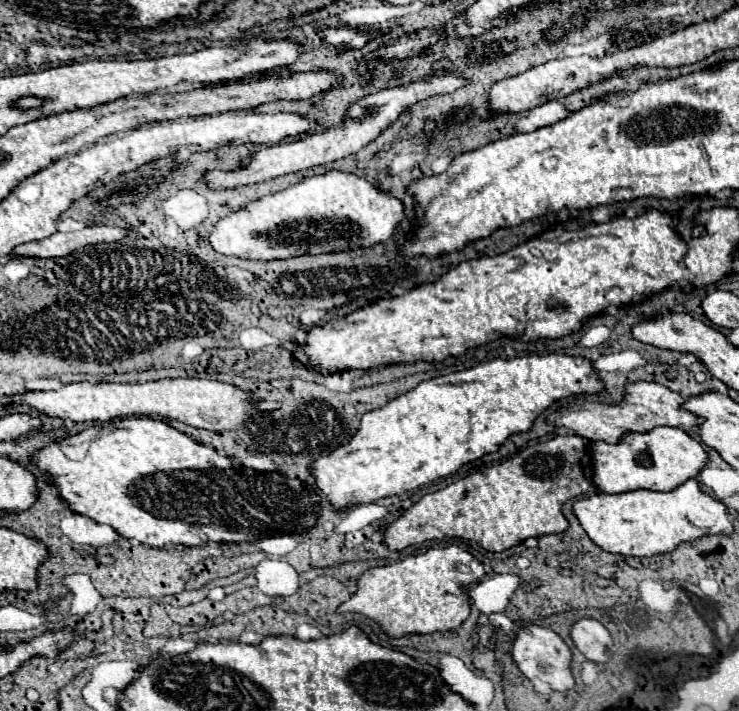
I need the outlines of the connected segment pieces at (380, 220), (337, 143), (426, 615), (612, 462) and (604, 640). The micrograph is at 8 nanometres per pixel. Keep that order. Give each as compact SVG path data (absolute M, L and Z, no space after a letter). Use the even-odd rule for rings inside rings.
M332 170L322 176L304 178L300 184L290 186L282 192L272 196L264 196L256 202L250 202L240 212L234 212L228 218L222 218L214 232L210 234L210 244L216 252L250 258L250 260L274 260L274 258L292 258L302 254L324 254L324 252L340 252L340 250L354 250L374 246L378 242L386 242L394 228L404 218L404 206L394 196L374 188L364 178L356 174Z
M434 76L430 80L422 80L422 82L412 82L408 88L392 88L392 90L382 90L378 94L366 96L362 100L358 100L354 106L350 106L346 122L342 126L324 130L324 132L316 132L316 134L306 134L300 140L288 142L288 144L276 144L276 146L268 146L256 154L252 154L252 160L246 168L236 170L236 172L222 172L222 170L214 170L206 174L206 182L210 188L238 188L238 186L246 186L246 184L254 184L254 182L266 182L272 180L276 176L282 174L290 174L290 172L298 172L304 168L312 168L318 164L328 164L334 160L340 160L348 154L356 154L360 148L364 148L368 142L376 140L378 134L390 126L398 114L414 104L420 102L424 98L430 98L434 94L450 94L454 90L458 90L460 86L464 86L466 82L456 78L456 76Z
M460 546L436 548L428 550L426 554L410 556L390 566L368 568L356 580L358 590L352 594L350 600L340 604L336 612L362 614L374 620L390 638L402 638L406 634L430 634L438 630L440 632L454 630L470 614L468 594L464 592L464 586L478 582L482 576L484 566ZM458 556L466 556L466 565L458 563Z
M658 426L646 434L626 432L622 442L606 444L592 442L590 454L594 458L594 486L600 492L620 494L630 490L656 490L670 492L690 478L696 478L706 464L706 452L700 442L690 438L680 428Z
M582 618L576 620L572 626L572 642L576 648L592 662L606 662L610 658L612 650L612 638L610 632L592 618Z

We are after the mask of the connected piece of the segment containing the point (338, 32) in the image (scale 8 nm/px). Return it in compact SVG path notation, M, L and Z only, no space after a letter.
M340 26L340 28L324 28L320 30L320 40L338 52L346 50L362 50L368 42L372 42L378 36L388 36L390 28L380 28L380 30L358 30L350 26Z

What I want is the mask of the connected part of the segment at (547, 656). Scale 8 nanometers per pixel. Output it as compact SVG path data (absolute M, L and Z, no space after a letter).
M538 624L522 626L516 632L516 638L512 644L512 658L526 678L540 678L542 682L548 682L558 692L574 688L574 678L570 672L572 652L566 646L566 642L556 632L552 632L550 628L544 628Z

